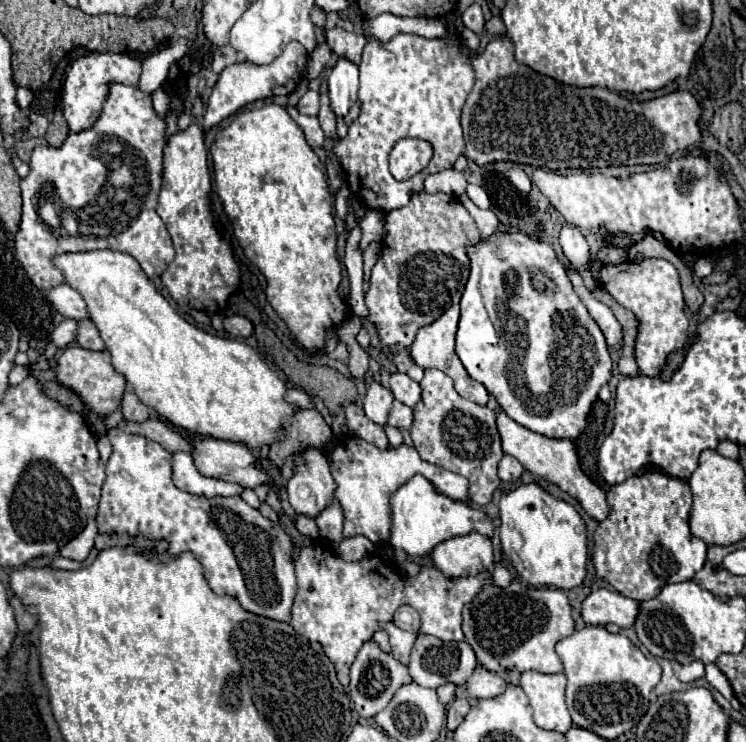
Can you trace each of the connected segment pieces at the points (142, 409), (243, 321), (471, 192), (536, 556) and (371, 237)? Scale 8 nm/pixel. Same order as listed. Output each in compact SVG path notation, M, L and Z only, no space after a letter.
M133 390L125 392L121 410L123 410L125 420L129 420L129 422L145 422L145 420L149 420L149 408L137 398L137 394Z
M225 316L223 324L225 324L225 330L233 336L249 338L253 334L253 324L243 316Z
M469 184L467 186L467 196L473 200L475 206L479 208L491 208L491 198L487 196L487 192L481 188L481 186L475 186L475 184Z
M523 484L499 502L501 550L521 578L531 586L575 588L585 578L587 528L573 506L547 494L539 484Z
M369 210L361 218L361 252L369 246L369 242L379 242L383 238L383 214Z

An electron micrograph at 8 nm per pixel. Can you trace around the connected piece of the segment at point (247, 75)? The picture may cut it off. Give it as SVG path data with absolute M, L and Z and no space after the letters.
M291 42L283 54L279 58L275 58L271 64L253 64L253 62L237 62L227 66L217 84L213 86L213 92L209 96L207 102L207 112L203 118L203 130L209 130L211 126L219 124L223 118L231 116L233 112L237 112L241 106L261 100L261 98L269 98L269 96L279 96L279 94L291 94L299 82L299 78L303 76L303 68L307 62L309 54L305 52L305 48L299 42Z

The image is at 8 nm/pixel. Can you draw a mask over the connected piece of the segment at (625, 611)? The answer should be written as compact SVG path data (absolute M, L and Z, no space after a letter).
M599 588L583 600L581 616L593 626L617 624L619 628L631 628L637 620L639 606L641 604L633 598L627 598L615 590Z

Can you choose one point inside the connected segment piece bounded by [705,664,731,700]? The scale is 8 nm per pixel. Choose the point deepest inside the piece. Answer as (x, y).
(715, 677)

